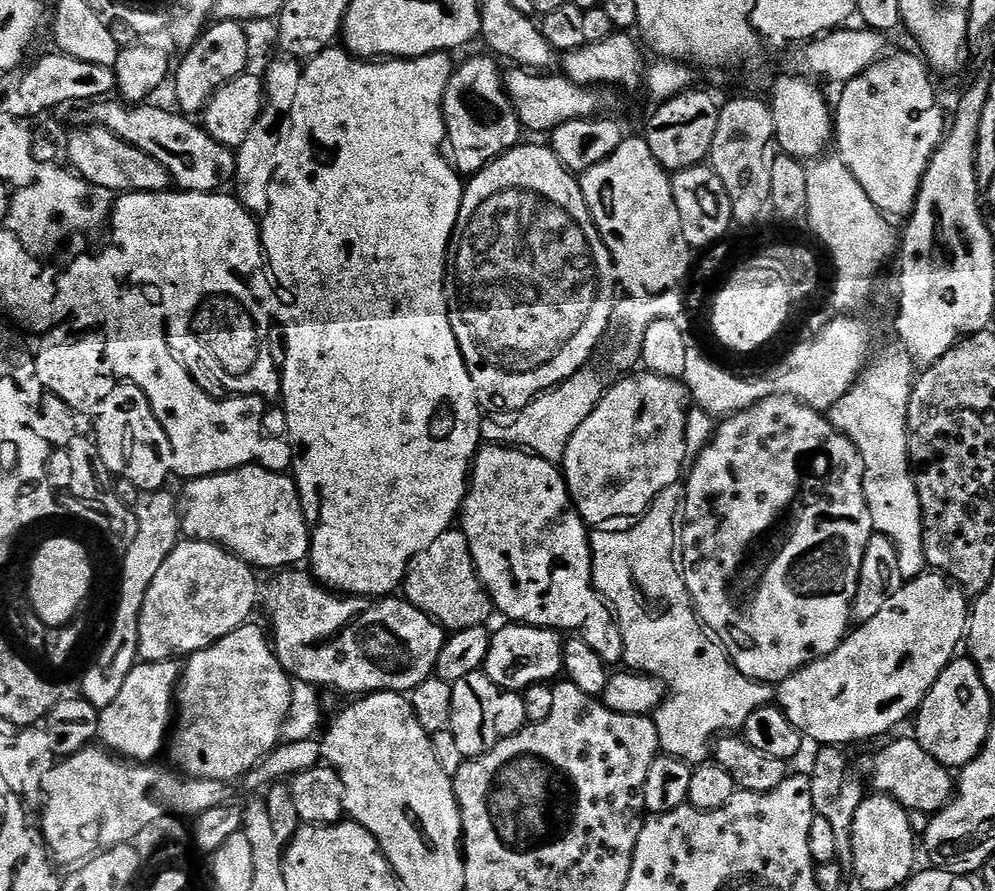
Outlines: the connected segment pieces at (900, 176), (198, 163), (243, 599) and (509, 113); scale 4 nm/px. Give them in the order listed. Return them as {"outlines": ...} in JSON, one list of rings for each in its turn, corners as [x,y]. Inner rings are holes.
{"outlines":[[[[896,52],[893,56],[885,54],[849,84],[843,85],[839,89],[840,101],[834,104],[834,148],[836,144],[840,151],[837,152],[838,159],[854,178],[858,178],[858,186],[866,190],[870,202],[889,218],[911,216],[930,158],[944,139],[946,116],[940,113],[931,78],[927,63],[919,55],[911,56],[908,52]]],[[[108,98],[91,105],[92,116],[99,127],[110,130],[130,146],[150,154],[168,171],[177,189],[186,192],[219,192],[231,185],[235,178],[236,153],[222,146],[195,119],[179,111],[167,112],[164,108],[155,108],[152,102],[139,106]]],[[[185,539],[162,562],[162,570],[150,582],[138,626],[141,661],[162,662],[187,658],[253,619],[257,573],[227,548],[204,540]]],[[[491,55],[476,56],[453,71],[444,91],[444,131],[457,172],[475,174],[521,143],[522,125],[504,92],[502,68]]]]}

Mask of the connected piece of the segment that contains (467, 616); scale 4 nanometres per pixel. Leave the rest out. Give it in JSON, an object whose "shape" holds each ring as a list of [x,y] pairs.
{"shape":[[[456,526],[438,534],[426,550],[418,553],[408,567],[402,592],[415,608],[437,620],[449,633],[487,625],[487,620],[494,616],[492,597],[476,572],[470,542],[464,531]]]}

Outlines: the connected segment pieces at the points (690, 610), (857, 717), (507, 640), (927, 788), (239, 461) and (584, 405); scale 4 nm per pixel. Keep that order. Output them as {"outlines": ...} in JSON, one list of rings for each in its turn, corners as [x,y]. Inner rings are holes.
{"outlines":[[[[680,484],[670,486],[666,490],[662,490],[662,494],[658,494],[652,500],[652,505],[648,507],[648,511],[635,521],[633,528],[624,528],[621,532],[608,532],[612,530],[596,530],[591,533],[590,543],[592,545],[592,582],[601,597],[610,605],[616,614],[616,620],[620,624],[622,630],[622,642],[624,643],[624,664],[631,671],[642,672],[646,676],[653,676],[656,680],[661,680],[666,689],[666,698],[661,702],[660,707],[654,713],[656,729],[658,730],[658,738],[660,739],[661,751],[665,755],[678,757],[682,761],[695,766],[705,763],[712,752],[714,741],[725,734],[736,734],[741,731],[746,722],[746,718],[750,718],[750,714],[754,714],[754,710],[764,708],[768,704],[773,703],[774,688],[773,685],[763,684],[761,680],[752,680],[746,674],[742,674],[742,670],[738,670],[738,666],[734,666],[732,657],[729,656],[724,645],[717,642],[710,635],[707,628],[700,623],[700,618],[696,614],[696,608],[692,604],[692,599],[688,593],[688,587],[684,581],[684,573],[681,565],[678,563],[678,517],[682,512],[682,501],[684,499],[684,490]]],[[[935,570],[925,571],[924,575],[919,576],[917,580],[905,582],[902,590],[898,590],[898,594],[894,594],[894,598],[890,598],[890,602],[886,602],[886,606],[882,606],[882,611],[874,614],[874,618],[853,627],[842,643],[829,656],[823,656],[821,660],[813,660],[812,663],[805,664],[799,672],[795,672],[793,676],[781,682],[778,686],[778,707],[786,714],[786,718],[790,718],[790,722],[794,722],[794,726],[800,731],[801,736],[809,741],[817,740],[817,745],[820,746],[845,746],[844,744],[852,744],[855,740],[872,740],[875,736],[884,736],[891,728],[898,727],[907,716],[909,719],[915,717],[916,713],[919,712],[921,702],[924,701],[926,694],[942,674],[942,670],[946,670],[948,663],[959,653],[956,652],[959,648],[961,651],[966,640],[969,615],[969,597],[961,589],[953,586],[947,576]],[[895,700],[900,700],[900,708],[888,708]]],[[[505,623],[505,628],[492,632],[490,650],[482,671],[507,692],[523,693],[531,684],[555,681],[564,671],[564,640],[559,631],[533,628],[531,624]]],[[[915,738],[888,744],[872,760],[872,784],[881,796],[891,796],[908,811],[935,814],[947,806],[954,795],[954,776],[937,762]]],[[[128,296],[124,304],[116,310],[112,319],[112,328],[108,328],[108,342],[105,344],[106,358],[112,365],[112,375],[121,381],[138,386],[142,394],[150,402],[158,422],[165,426],[171,425],[172,412],[180,408],[184,400],[184,440],[173,439],[172,470],[178,477],[195,478],[197,476],[213,476],[219,472],[229,472],[235,468],[244,468],[248,464],[257,463],[271,472],[284,472],[292,467],[292,446],[284,438],[269,438],[264,434],[264,413],[266,401],[261,396],[242,396],[215,400],[194,377],[184,380],[184,388],[180,385],[180,375],[186,372],[185,364],[176,364],[172,356],[168,356],[168,348],[164,348],[164,336],[160,336],[160,316],[140,300],[140,296]]],[[[585,366],[551,393],[536,397],[521,408],[511,424],[485,417],[480,424],[481,439],[487,443],[502,444],[520,450],[529,450],[552,463],[561,463],[570,438],[582,426],[582,422],[593,413],[607,389],[607,382],[593,366]]]]}

